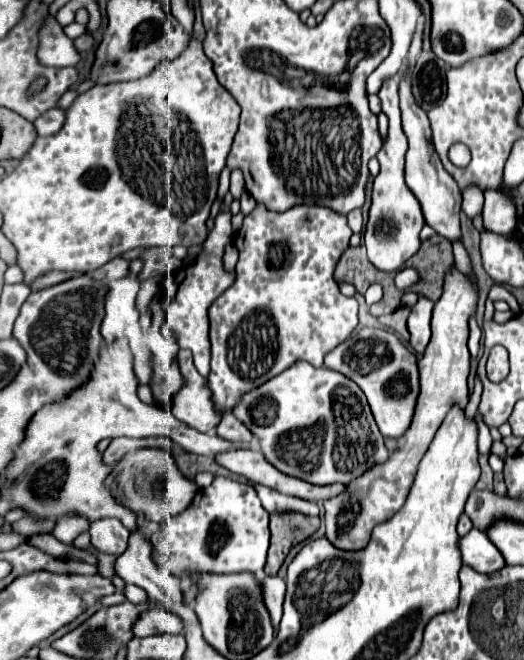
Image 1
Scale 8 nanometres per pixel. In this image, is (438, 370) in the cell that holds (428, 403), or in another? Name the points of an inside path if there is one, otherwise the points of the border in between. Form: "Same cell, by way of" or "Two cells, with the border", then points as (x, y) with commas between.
Same cell, by way of (436, 394)

